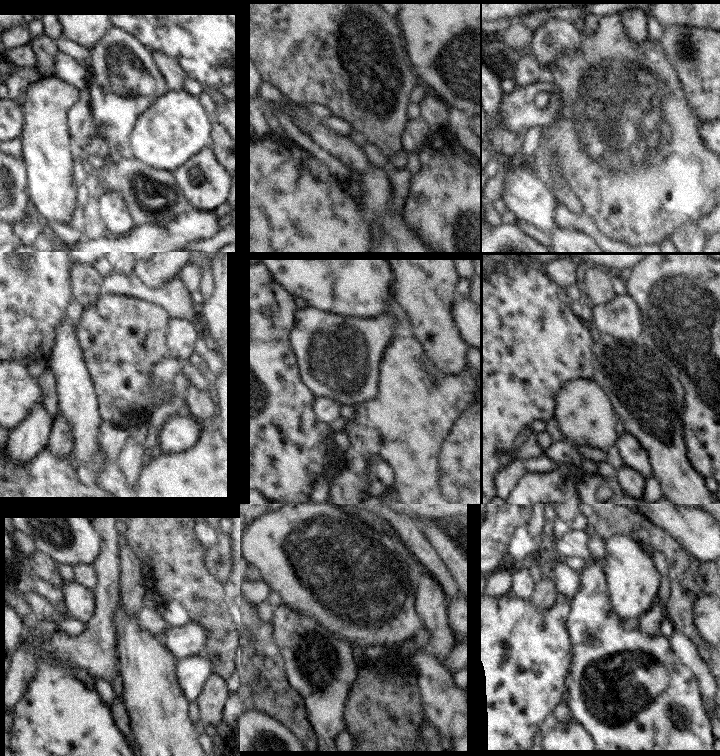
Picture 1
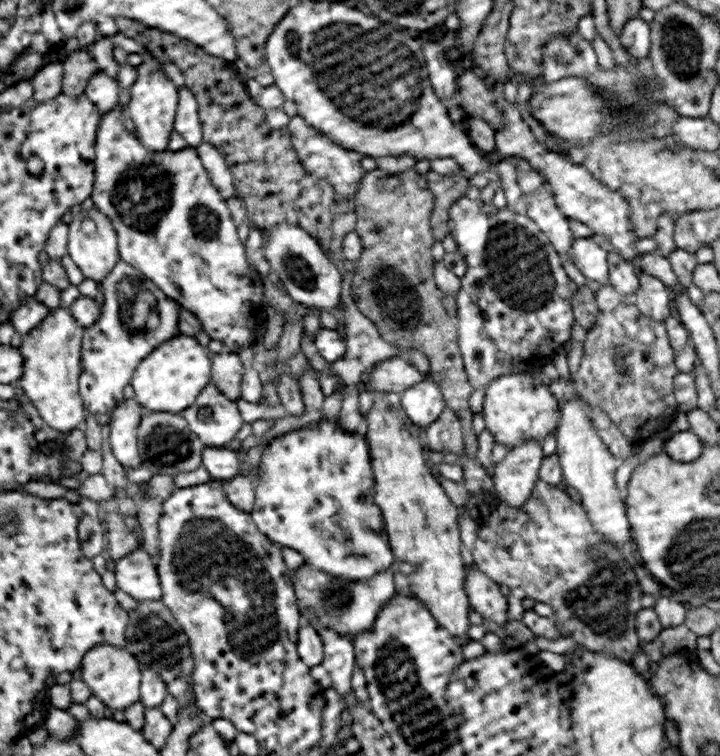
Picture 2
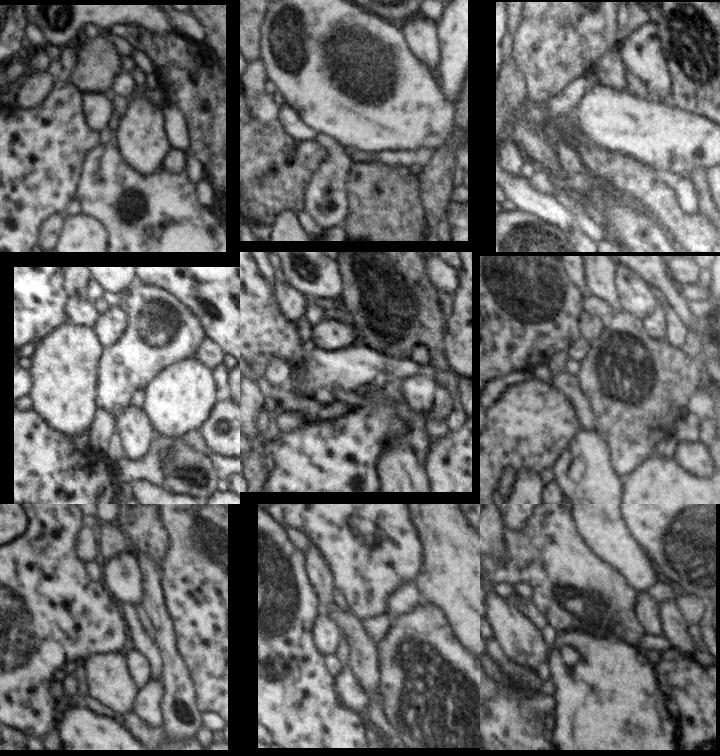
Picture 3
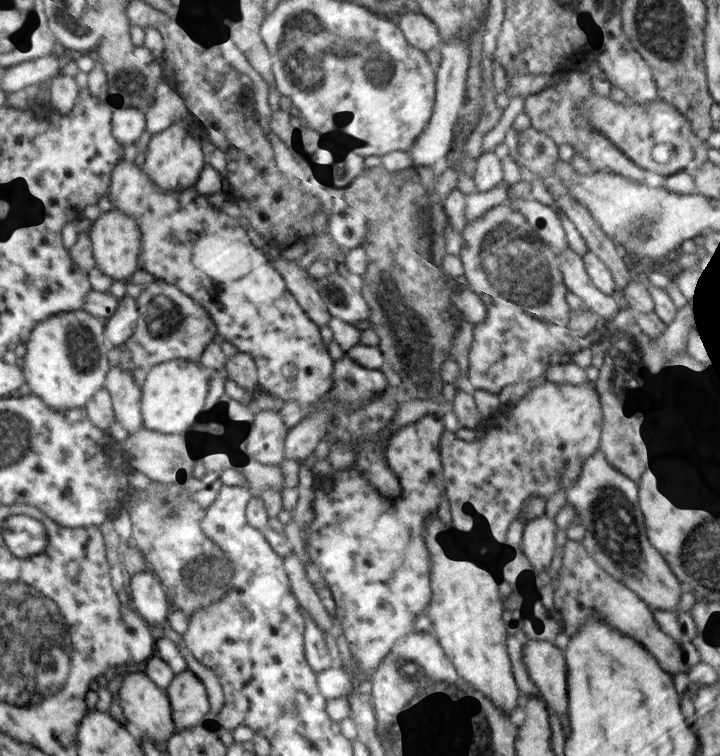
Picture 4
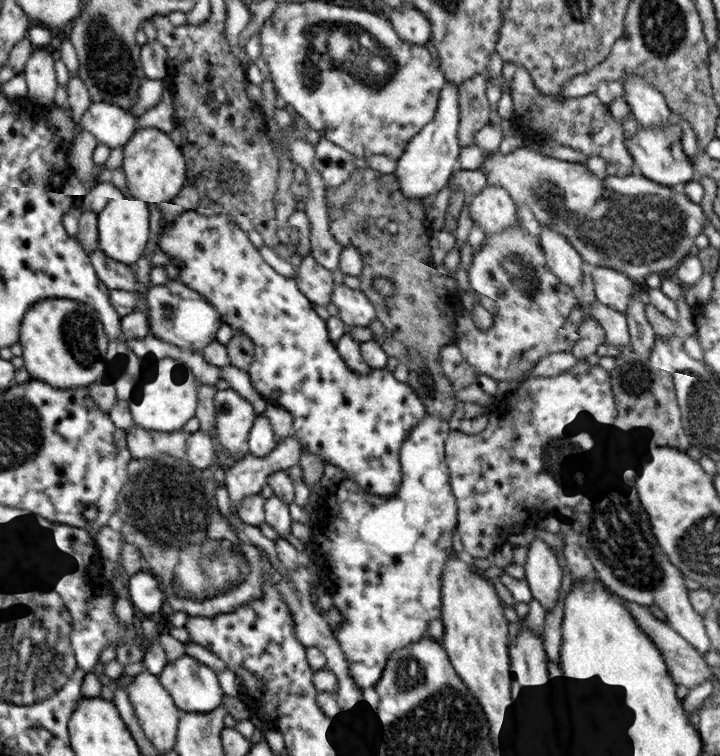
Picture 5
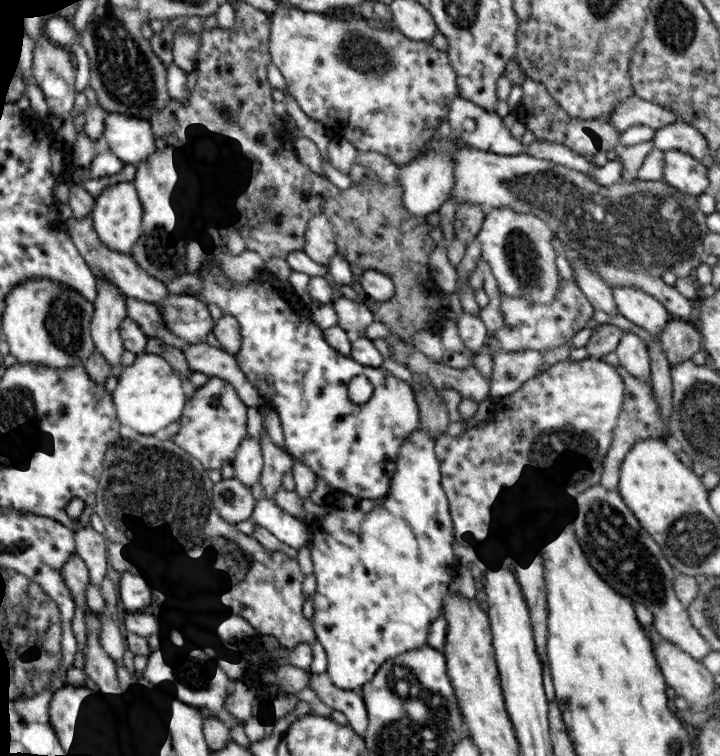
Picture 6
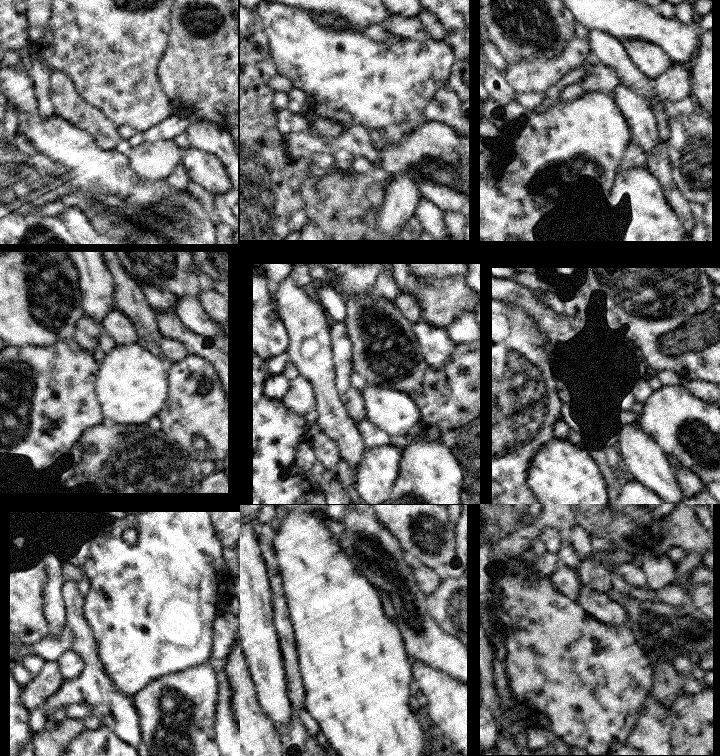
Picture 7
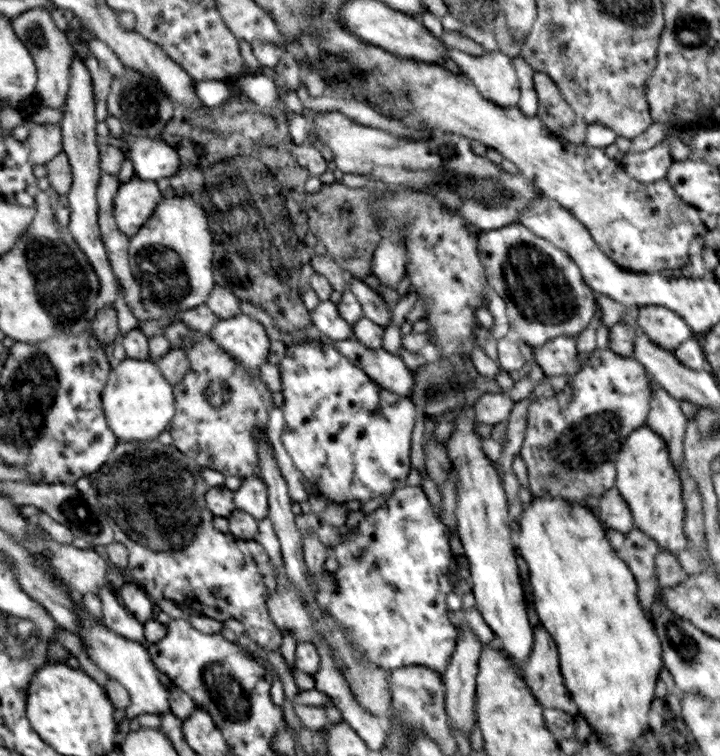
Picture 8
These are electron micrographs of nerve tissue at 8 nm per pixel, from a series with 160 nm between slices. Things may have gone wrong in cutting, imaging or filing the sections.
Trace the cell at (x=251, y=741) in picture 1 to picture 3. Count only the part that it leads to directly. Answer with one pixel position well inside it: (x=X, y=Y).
(x=317, y=276)

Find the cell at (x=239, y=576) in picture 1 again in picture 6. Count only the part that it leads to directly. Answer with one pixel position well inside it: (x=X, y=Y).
(x=527, y=326)

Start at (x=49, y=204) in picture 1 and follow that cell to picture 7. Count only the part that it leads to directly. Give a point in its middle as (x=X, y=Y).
(x=34, y=297)

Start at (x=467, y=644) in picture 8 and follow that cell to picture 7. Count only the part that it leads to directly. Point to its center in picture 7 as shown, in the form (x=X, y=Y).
(x=229, y=738)

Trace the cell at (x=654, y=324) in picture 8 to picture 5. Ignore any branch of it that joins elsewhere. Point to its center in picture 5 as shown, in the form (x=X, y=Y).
(x=612, y=289)

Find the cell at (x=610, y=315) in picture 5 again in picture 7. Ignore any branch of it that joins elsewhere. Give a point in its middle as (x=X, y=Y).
(x=637, y=111)

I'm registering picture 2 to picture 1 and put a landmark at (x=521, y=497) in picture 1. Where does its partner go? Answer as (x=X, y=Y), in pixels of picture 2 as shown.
(x=38, y=746)

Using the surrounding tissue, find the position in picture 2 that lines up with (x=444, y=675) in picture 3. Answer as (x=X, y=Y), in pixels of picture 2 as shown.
(x=427, y=684)

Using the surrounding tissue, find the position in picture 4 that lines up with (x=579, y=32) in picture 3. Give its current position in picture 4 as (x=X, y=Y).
(x=552, y=21)

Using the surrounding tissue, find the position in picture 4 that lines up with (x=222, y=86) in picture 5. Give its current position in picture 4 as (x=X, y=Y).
(x=221, y=80)

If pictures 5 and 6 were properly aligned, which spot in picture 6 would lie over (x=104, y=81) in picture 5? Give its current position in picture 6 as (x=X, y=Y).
(x=115, y=84)

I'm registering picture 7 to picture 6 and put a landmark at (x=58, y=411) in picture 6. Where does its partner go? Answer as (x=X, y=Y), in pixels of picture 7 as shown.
(x=45, y=400)

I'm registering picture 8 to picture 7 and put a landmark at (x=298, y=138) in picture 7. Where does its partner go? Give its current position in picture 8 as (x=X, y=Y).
(x=310, y=151)

